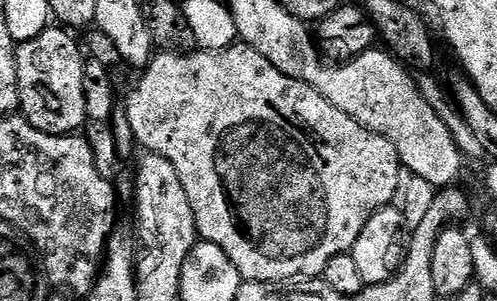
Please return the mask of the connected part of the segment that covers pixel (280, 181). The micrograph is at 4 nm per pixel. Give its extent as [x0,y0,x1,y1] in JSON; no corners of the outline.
[127,43,401,283]

